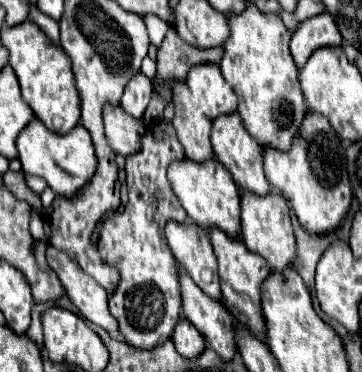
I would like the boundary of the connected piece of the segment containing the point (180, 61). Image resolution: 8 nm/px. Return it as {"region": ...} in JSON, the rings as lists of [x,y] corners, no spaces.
{"region":[[[168,30],[168,34],[164,36],[164,42],[162,46],[158,48],[158,56],[156,56],[156,76],[152,78],[152,86],[154,86],[154,92],[158,96],[154,96],[148,104],[148,110],[144,114],[144,122],[146,124],[152,124],[156,120],[162,118],[162,110],[166,106],[166,102],[170,102],[170,96],[172,96],[172,86],[176,82],[184,82],[186,80],[186,74],[192,66],[196,64],[220,64],[222,60],[222,48],[224,46],[218,46],[218,48],[210,48],[210,50],[200,50],[200,48],[194,48],[190,44],[186,44],[174,30]]]}

